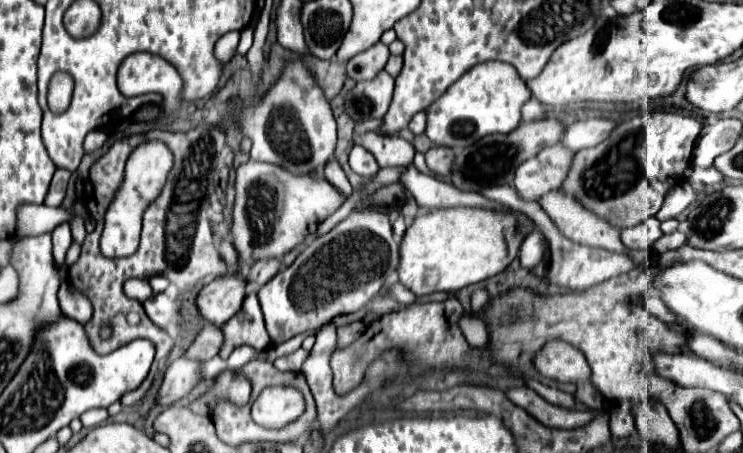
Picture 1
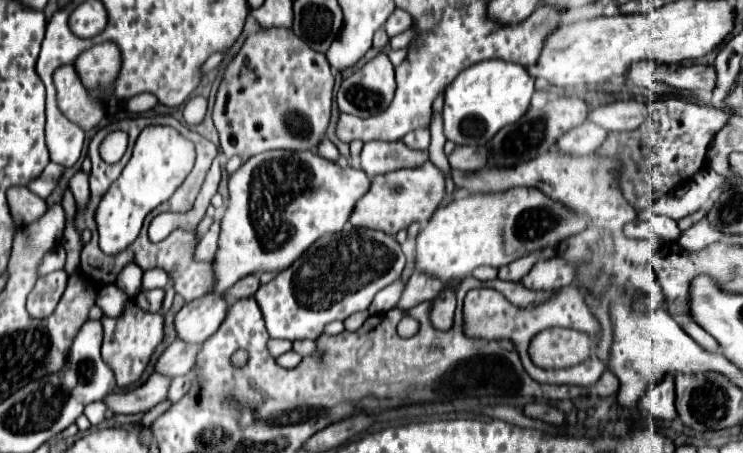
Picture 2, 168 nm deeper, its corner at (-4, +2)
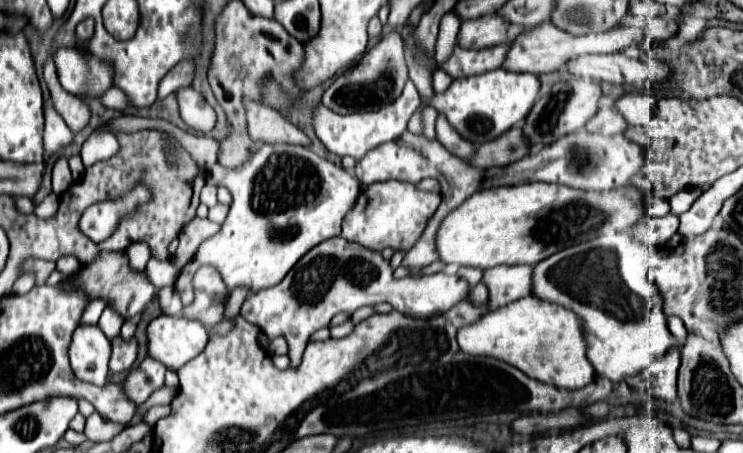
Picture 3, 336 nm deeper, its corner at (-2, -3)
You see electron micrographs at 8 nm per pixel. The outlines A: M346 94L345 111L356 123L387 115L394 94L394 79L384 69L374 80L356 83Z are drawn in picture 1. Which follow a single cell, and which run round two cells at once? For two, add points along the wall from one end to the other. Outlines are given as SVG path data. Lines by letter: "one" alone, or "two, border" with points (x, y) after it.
A: one

